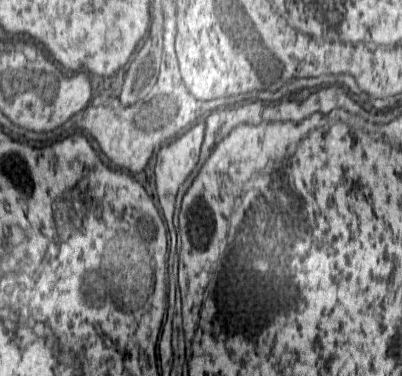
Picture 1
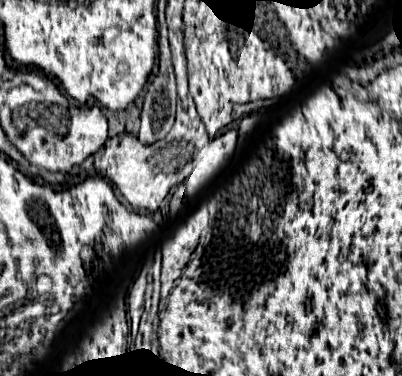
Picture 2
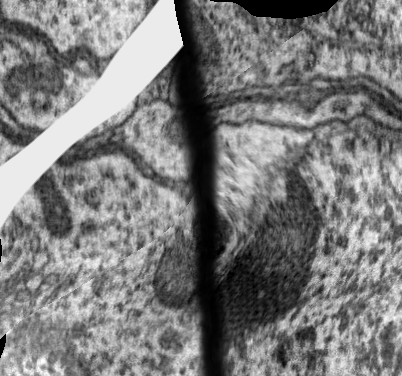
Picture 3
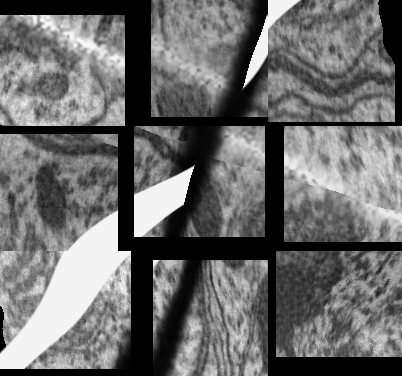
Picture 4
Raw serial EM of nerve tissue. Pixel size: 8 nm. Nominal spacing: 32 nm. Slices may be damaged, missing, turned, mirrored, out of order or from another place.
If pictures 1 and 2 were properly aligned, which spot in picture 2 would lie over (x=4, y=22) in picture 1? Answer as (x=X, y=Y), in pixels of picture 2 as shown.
(x=12, y=55)

